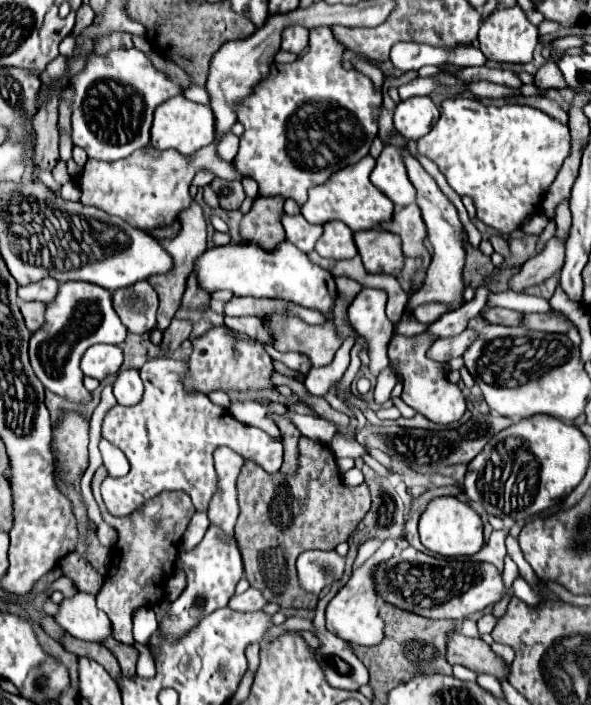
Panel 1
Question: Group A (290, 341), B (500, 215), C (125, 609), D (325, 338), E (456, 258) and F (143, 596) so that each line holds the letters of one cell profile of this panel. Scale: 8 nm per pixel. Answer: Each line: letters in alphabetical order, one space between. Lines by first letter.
A D
B
C F
E

